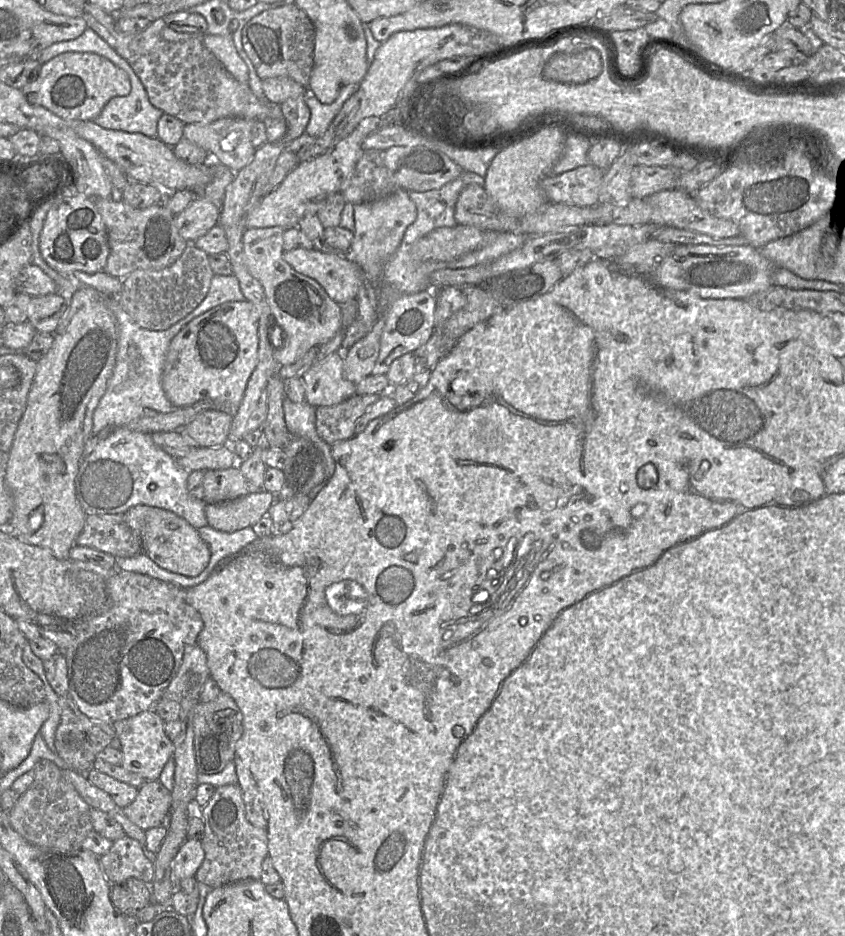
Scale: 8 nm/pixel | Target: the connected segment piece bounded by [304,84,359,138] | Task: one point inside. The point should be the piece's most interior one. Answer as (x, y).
(321, 115)

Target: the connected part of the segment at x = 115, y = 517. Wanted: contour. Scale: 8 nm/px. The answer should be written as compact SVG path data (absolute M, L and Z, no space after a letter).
M123 514L86 515L83 530L75 544L95 548L116 558L132 557L143 552L140 537L124 521Z

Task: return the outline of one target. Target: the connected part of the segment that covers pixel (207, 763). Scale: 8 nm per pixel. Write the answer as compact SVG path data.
M221 692L216 699L207 703L197 703L193 708L194 752L198 773L217 774L235 757L235 747L230 743L240 724L242 713L234 699Z

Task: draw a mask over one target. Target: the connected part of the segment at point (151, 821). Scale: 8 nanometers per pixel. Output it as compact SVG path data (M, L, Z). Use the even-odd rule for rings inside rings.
M158 780L146 781L135 800L122 809L124 815L143 831L167 825L171 809L171 792Z

